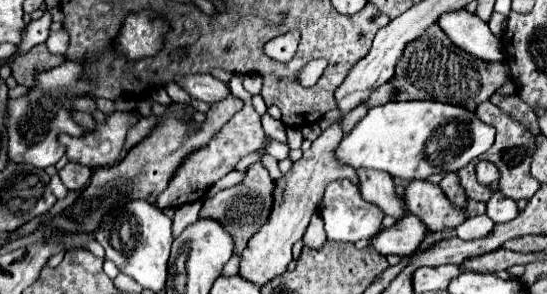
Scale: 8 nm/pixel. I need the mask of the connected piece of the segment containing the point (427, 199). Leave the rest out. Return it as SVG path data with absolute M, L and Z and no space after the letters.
M414 180L406 186L406 208L432 232L456 228L468 218L466 208L454 206L440 186L426 180Z

